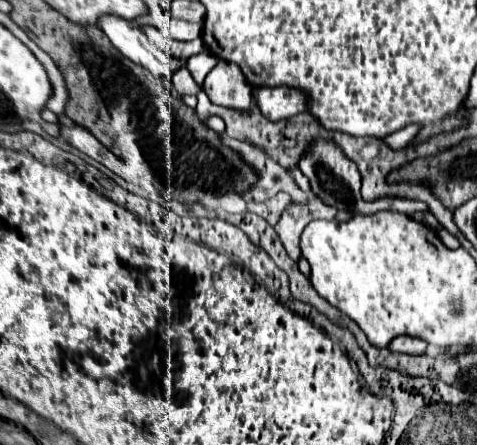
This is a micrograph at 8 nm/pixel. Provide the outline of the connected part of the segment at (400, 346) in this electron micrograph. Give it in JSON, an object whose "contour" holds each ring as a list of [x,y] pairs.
{"contour":[[[397,336],[389,348],[393,352],[403,352],[403,354],[423,354],[427,344],[423,346],[423,340],[421,338],[413,338],[413,336]]]}

